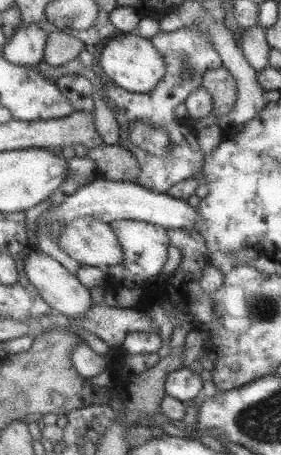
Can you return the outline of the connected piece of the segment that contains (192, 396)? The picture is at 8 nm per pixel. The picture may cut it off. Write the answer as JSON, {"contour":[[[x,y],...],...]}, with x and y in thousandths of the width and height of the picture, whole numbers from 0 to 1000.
{"contour":[[[669,804],[616,813],[591,826],[587,868],[641,881],[698,879],[722,859],[719,826]]]}

